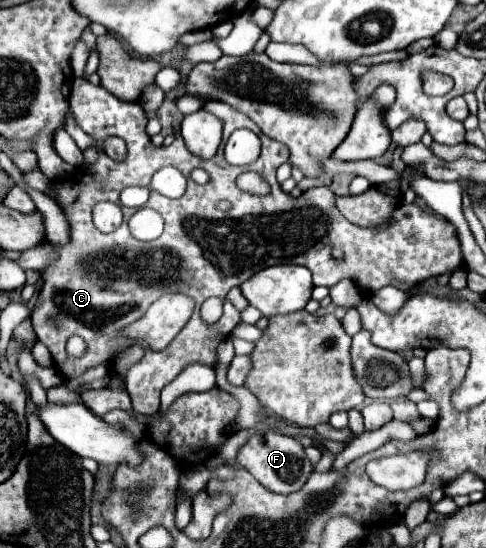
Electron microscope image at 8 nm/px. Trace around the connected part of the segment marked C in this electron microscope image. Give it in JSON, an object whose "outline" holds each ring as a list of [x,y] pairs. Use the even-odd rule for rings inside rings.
{"outline":[[[76,79],[74,81],[72,95],[70,95],[70,107],[72,107],[72,111],[76,115],[78,125],[96,141],[94,147],[98,151],[98,159],[96,159],[96,163],[92,163],[88,167],[76,169],[76,173],[70,175],[68,179],[54,181],[54,193],[56,193],[54,201],[62,207],[62,211],[64,211],[64,215],[66,215],[66,219],[70,223],[70,241],[66,245],[54,245],[54,251],[56,251],[58,259],[52,261],[40,273],[44,285],[42,285],[40,293],[38,293],[38,299],[36,299],[36,305],[34,305],[34,311],[32,311],[32,325],[34,325],[34,331],[36,331],[36,337],[40,341],[44,341],[46,347],[50,349],[54,365],[60,371],[60,375],[64,379],[76,379],[76,377],[80,377],[84,371],[88,371],[92,367],[98,367],[98,365],[112,367],[122,357],[122,349],[114,347],[114,345],[108,345],[108,337],[116,337],[114,333],[124,329],[124,325],[130,325],[132,321],[140,319],[146,313],[146,309],[150,307],[150,303],[154,303],[160,295],[164,295],[164,293],[184,293],[184,295],[192,297],[196,301],[194,313],[192,313],[188,325],[184,325],[184,329],[176,335],[176,341],[172,341],[172,345],[168,345],[168,349],[162,349],[158,353],[156,351],[146,351],[146,355],[140,361],[136,361],[128,369],[128,373],[126,373],[126,389],[128,389],[128,393],[132,397],[132,403],[134,403],[134,409],[138,413],[154,415],[158,411],[158,407],[160,407],[160,391],[162,391],[162,387],[166,383],[170,383],[188,363],[202,361],[202,363],[212,365],[212,367],[216,365],[216,345],[222,339],[226,339],[230,335],[230,331],[240,323],[240,311],[236,311],[234,305],[226,301],[226,293],[230,291],[230,287],[242,285],[248,277],[252,277],[260,269],[266,269],[266,267],[272,267],[272,265],[280,265],[280,263],[296,263],[296,265],[304,265],[304,267],[308,267],[312,271],[314,285],[332,287],[340,279],[346,277],[346,279],[352,279],[356,285],[360,285],[362,289],[368,289],[368,291],[376,291],[376,289],[386,287],[386,285],[392,285],[392,287],[398,287],[402,291],[408,291],[410,287],[418,285],[420,281],[424,281],[428,277],[436,277],[436,275],[442,275],[442,273],[452,273],[454,269],[458,269],[462,265],[462,261],[460,261],[460,245],[456,243],[456,231],[452,229],[452,225],[448,225],[448,221],[444,221],[444,219],[440,219],[440,217],[436,217],[432,213],[422,211],[414,203],[412,205],[400,205],[398,209],[394,209],[390,221],[386,221],[386,223],[382,223],[382,225],[378,225],[374,229],[374,227],[358,227],[358,225],[348,223],[344,219],[344,215],[336,209],[336,205],[334,205],[336,197],[334,197],[334,193],[328,187],[308,189],[298,199],[294,199],[288,193],[284,193],[280,189],[278,181],[276,181],[276,169],[278,169],[278,165],[288,162],[289,150],[282,143],[278,143],[278,141],[263,135],[258,130],[256,123],[248,121],[248,117],[242,117],[242,113],[236,113],[236,109],[232,109],[228,105],[222,105],[218,101],[208,101],[206,103],[206,111],[214,113],[224,123],[221,145],[216,153],[216,157],[212,157],[210,161],[204,161],[204,159],[188,153],[188,149],[184,147],[179,127],[175,130],[174,143],[171,145],[168,145],[168,147],[152,145],[150,135],[146,133],[146,115],[144,115],[144,111],[142,111],[142,107],[138,103],[120,101],[120,99],[112,97],[112,93],[108,93],[106,89],[94,87],[92,83],[88,83],[84,79]],[[242,127],[258,133],[261,141],[260,157],[254,163],[250,163],[250,165],[234,167],[234,165],[230,165],[224,159],[222,149],[224,149],[231,133],[235,129],[242,129]],[[108,137],[120,137],[120,139],[126,141],[128,157],[126,157],[124,163],[112,161],[102,151],[102,143]],[[168,165],[176,167],[176,169],[180,169],[184,173],[184,177],[188,179],[188,187],[186,187],[186,193],[180,199],[168,199],[168,197],[160,195],[158,191],[150,191],[150,199],[146,201],[144,207],[152,207],[152,209],[156,209],[164,217],[164,233],[156,241],[144,243],[144,241],[138,241],[138,239],[130,237],[128,219],[134,215],[136,209],[128,209],[128,207],[122,207],[124,221],[122,221],[122,225],[116,231],[100,233],[94,227],[90,211],[92,211],[92,207],[98,201],[120,203],[118,197],[120,197],[120,191],[124,187],[128,187],[128,185],[150,187],[152,175],[158,169],[168,167]],[[194,167],[206,169],[210,173],[210,183],[196,185],[190,179],[190,171]],[[246,171],[256,171],[258,175],[268,179],[272,191],[266,197],[258,197],[258,195],[250,195],[250,193],[238,189],[236,187],[236,177],[240,173],[246,173]],[[208,195],[220,195],[220,199],[228,199],[232,203],[232,209],[228,213],[220,213],[214,207],[218,203],[218,199],[208,199]],[[332,247],[338,247],[338,249],[344,251],[344,261],[342,263],[336,263],[330,257],[330,249]],[[208,297],[218,297],[224,303],[222,317],[216,323],[212,323],[212,325],[206,325],[200,319],[200,305]],[[48,319],[56,321],[58,333],[50,333]],[[70,335],[80,335],[88,343],[88,351],[84,353],[84,357],[74,359],[74,357],[70,357],[66,353],[64,345],[66,345],[66,339]]]}

